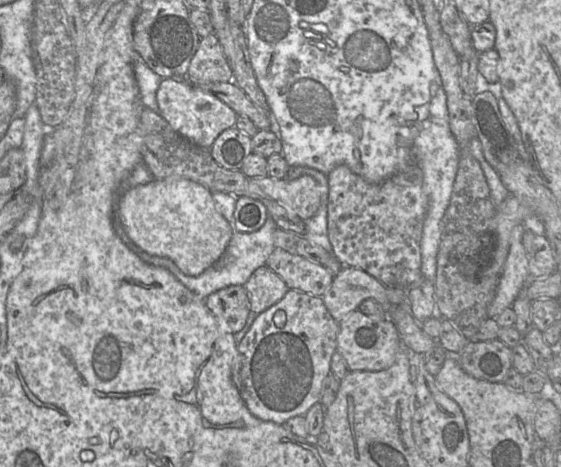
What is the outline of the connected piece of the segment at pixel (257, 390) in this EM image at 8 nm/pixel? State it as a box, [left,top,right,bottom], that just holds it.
[231,289,339,425]

